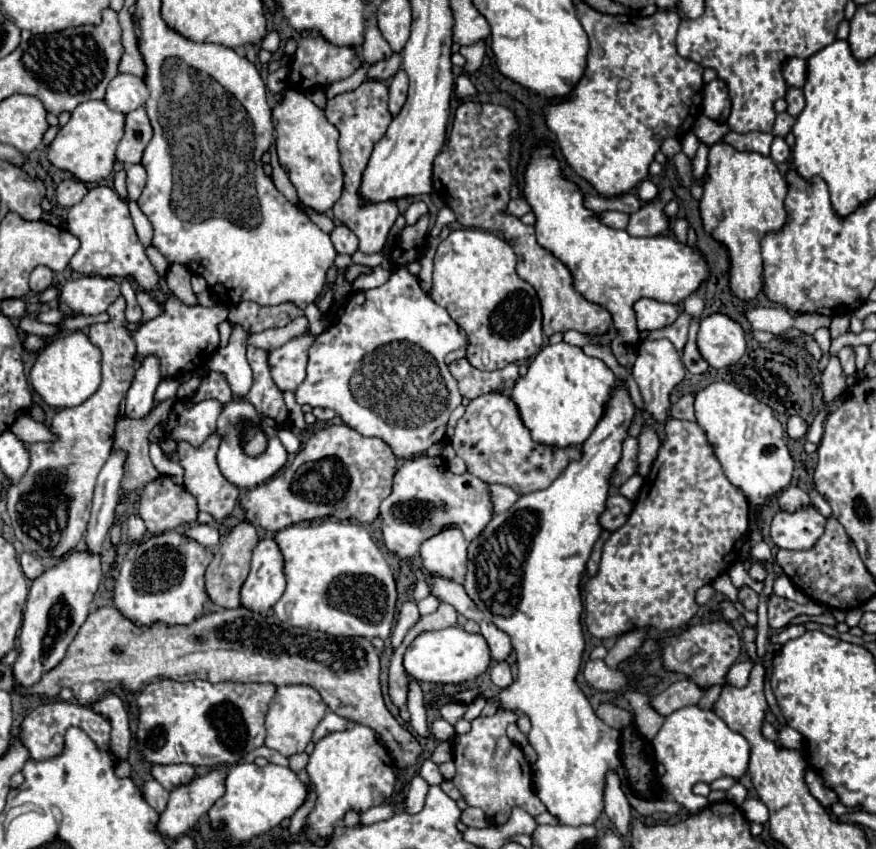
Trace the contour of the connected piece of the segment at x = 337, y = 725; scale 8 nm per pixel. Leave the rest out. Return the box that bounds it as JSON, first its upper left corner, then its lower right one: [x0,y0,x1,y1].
[313,710,353,742]

